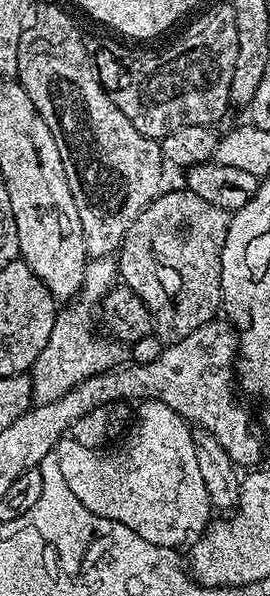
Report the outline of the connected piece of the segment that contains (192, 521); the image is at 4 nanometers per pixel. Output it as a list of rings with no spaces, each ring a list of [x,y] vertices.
[[[143,401],[136,409],[133,434],[110,453],[104,453],[104,448],[101,447],[80,445],[78,441],[62,439],[55,450],[55,472],[64,479],[66,487],[73,492],[77,502],[96,517],[126,525],[147,543],[160,545],[162,550],[169,551],[172,545],[181,545],[185,540],[188,542],[194,534],[205,532],[205,526],[211,520],[211,506],[202,478],[193,462],[194,440],[189,437],[190,426],[162,401]]]

